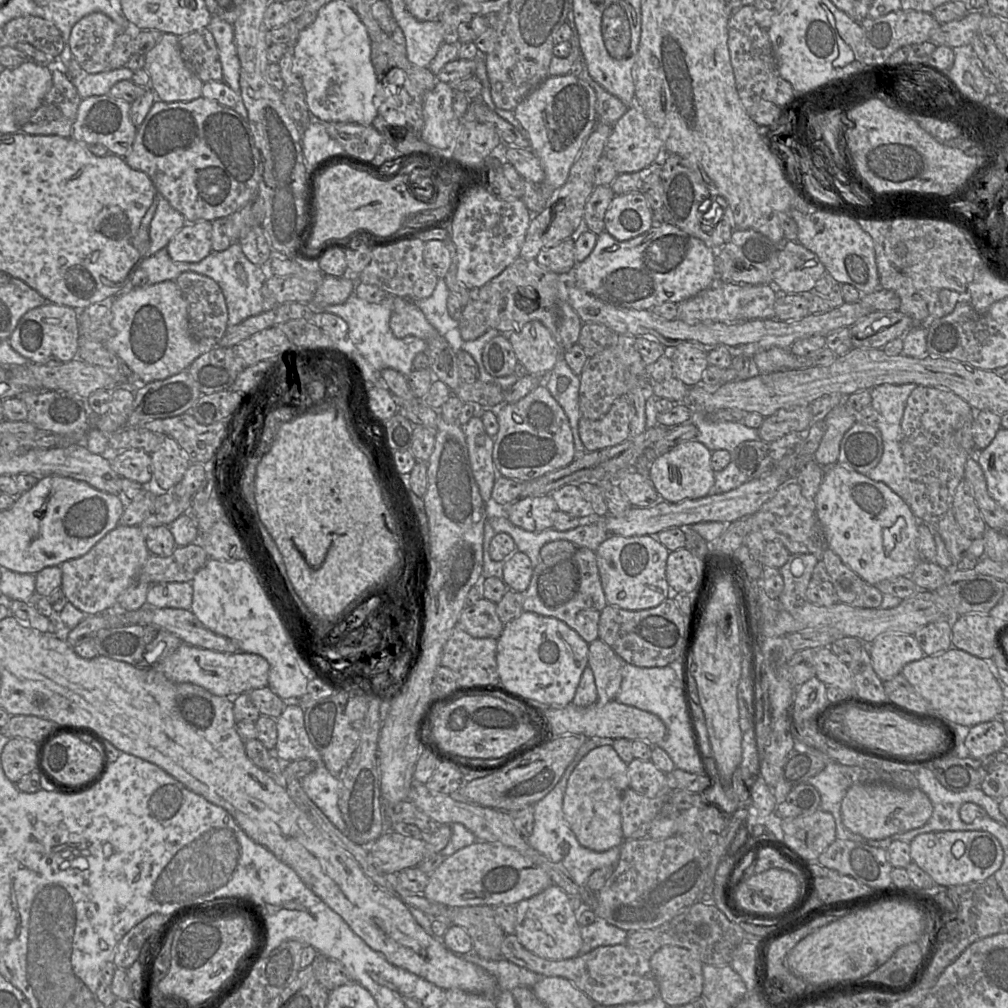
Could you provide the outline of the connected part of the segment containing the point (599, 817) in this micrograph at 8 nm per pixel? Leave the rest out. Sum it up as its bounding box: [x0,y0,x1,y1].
[562,745,628,852]

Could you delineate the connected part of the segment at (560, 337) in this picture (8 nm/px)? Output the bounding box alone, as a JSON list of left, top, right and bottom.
[459,257,582,350]

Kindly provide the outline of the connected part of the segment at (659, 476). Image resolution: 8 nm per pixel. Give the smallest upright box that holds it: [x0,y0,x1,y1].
[649,439,714,502]

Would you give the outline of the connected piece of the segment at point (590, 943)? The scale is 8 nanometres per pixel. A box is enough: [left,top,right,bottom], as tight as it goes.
[579,918,628,955]

